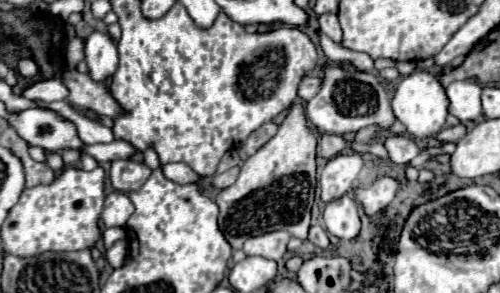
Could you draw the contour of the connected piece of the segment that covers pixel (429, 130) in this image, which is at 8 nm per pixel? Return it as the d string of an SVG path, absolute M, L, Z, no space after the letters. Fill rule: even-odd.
M414 71L412 75L404 77L398 85L396 85L396 93L392 97L392 111L396 115L396 119L400 119L406 127L406 133L414 139L424 139L424 137L432 137L438 131L444 129L446 123L446 115L448 115L448 97L446 91L440 83L440 79L428 71Z

